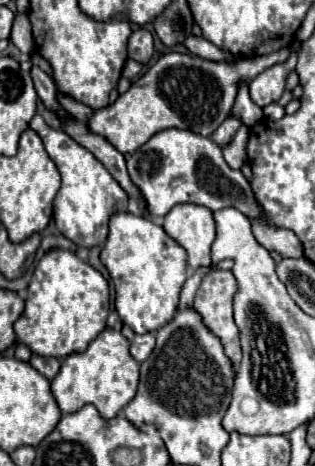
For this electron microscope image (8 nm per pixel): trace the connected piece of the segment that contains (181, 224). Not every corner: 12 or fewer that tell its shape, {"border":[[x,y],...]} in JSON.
{"border":[[176,205],[164,217],[164,231],[188,251],[190,269],[228,269],[212,263],[212,211]]}

